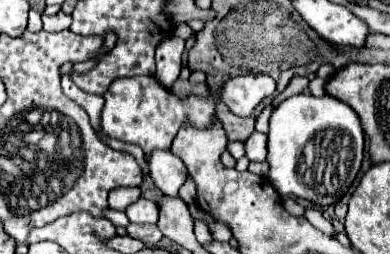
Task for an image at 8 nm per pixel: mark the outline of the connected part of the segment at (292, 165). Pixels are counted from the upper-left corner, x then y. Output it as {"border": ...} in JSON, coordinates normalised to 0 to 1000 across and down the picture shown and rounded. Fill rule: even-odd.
{"border":[[[772,366],[731,390],[710,429],[700,429],[685,524],[685,594],[685,634],[695,650],[690,713],[710,760],[726,776],[762,768],[797,783],[808,807],[828,815],[864,799],[864,783],[874,783],[905,728],[931,626],[931,508],[921,492],[915,445],[879,398],[849,374],[803,382],[792,366]]]}

